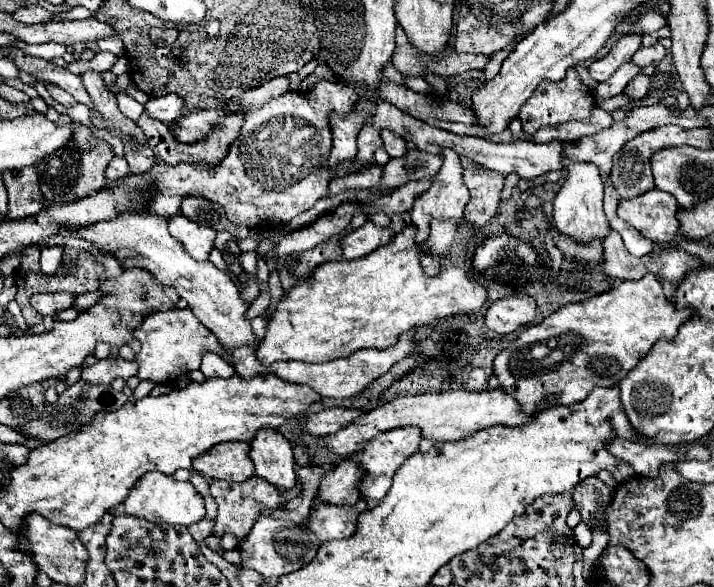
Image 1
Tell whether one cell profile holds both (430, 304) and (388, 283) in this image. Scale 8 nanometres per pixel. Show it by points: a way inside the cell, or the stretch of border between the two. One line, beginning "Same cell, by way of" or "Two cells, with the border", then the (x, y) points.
Same cell, by way of (411, 291)

